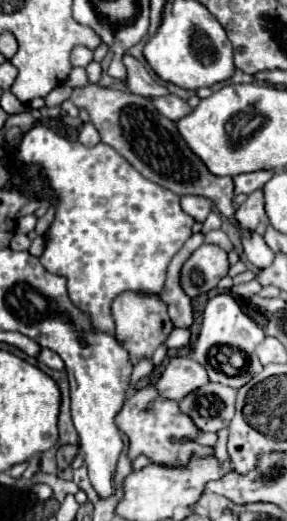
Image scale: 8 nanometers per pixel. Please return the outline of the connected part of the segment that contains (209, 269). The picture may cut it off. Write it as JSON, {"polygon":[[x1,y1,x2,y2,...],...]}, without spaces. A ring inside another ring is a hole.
{"polygon":[[201,244,183,264,181,286,187,296,195,298,215,288,217,282,223,276,227,276,227,272,229,272,227,252,215,244]]}

